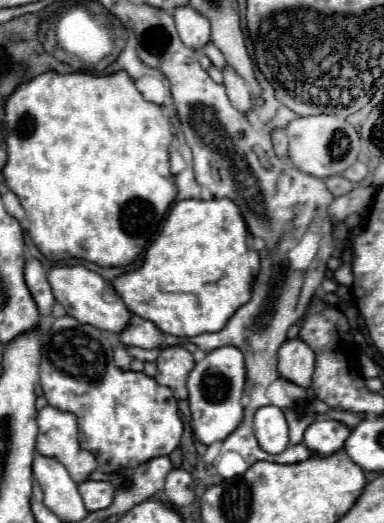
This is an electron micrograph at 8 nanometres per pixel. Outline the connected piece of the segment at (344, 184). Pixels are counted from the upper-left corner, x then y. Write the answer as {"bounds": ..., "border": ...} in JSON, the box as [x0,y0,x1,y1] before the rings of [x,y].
{"bounds":[325,175,353,197],"border":[[[333,175],[333,177],[327,177],[325,179],[325,185],[327,185],[327,189],[335,195],[335,197],[339,197],[339,195],[345,195],[345,193],[349,193],[349,191],[353,191],[353,183],[351,181],[345,181],[341,175]]]}

